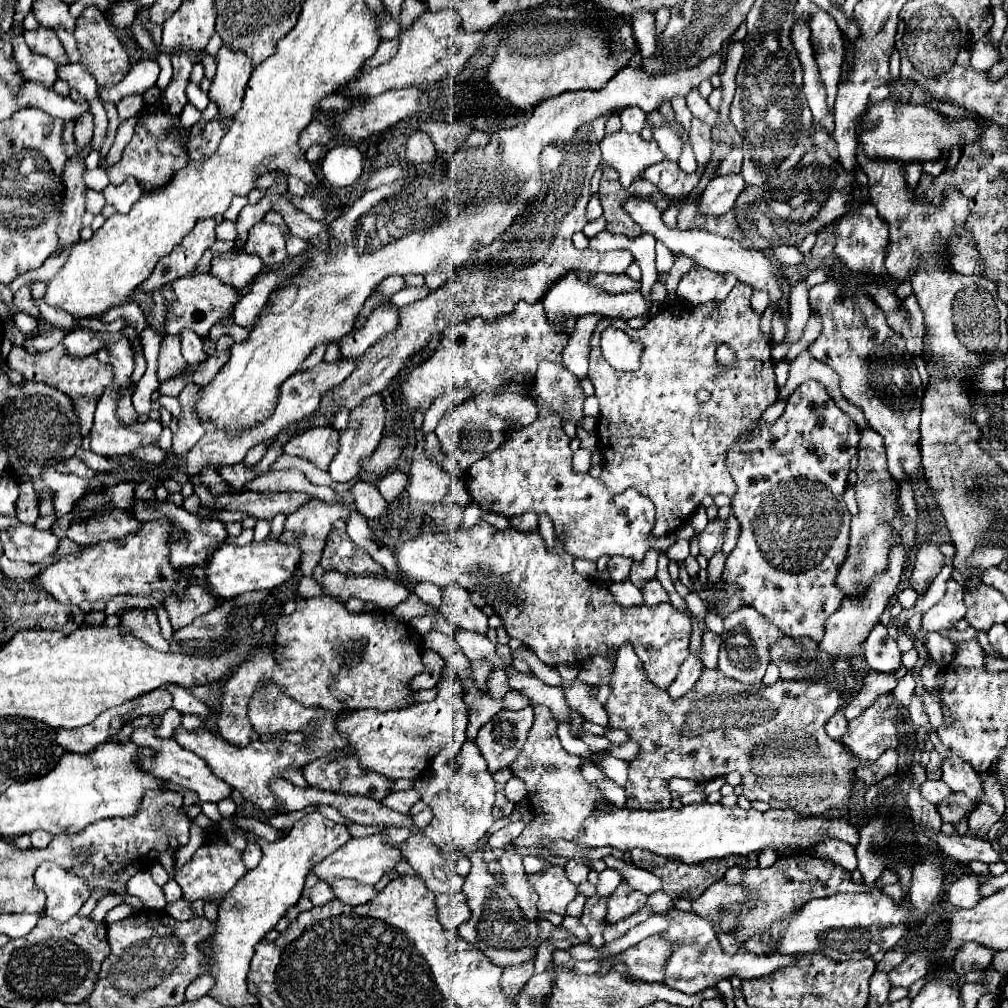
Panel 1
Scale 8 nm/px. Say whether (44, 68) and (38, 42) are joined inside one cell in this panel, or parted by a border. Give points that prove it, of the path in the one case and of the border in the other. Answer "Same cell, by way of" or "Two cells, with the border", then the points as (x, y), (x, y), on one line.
Two cells, with the border (24, 33), (27, 46), (35, 54), (46, 56), (58, 65)

